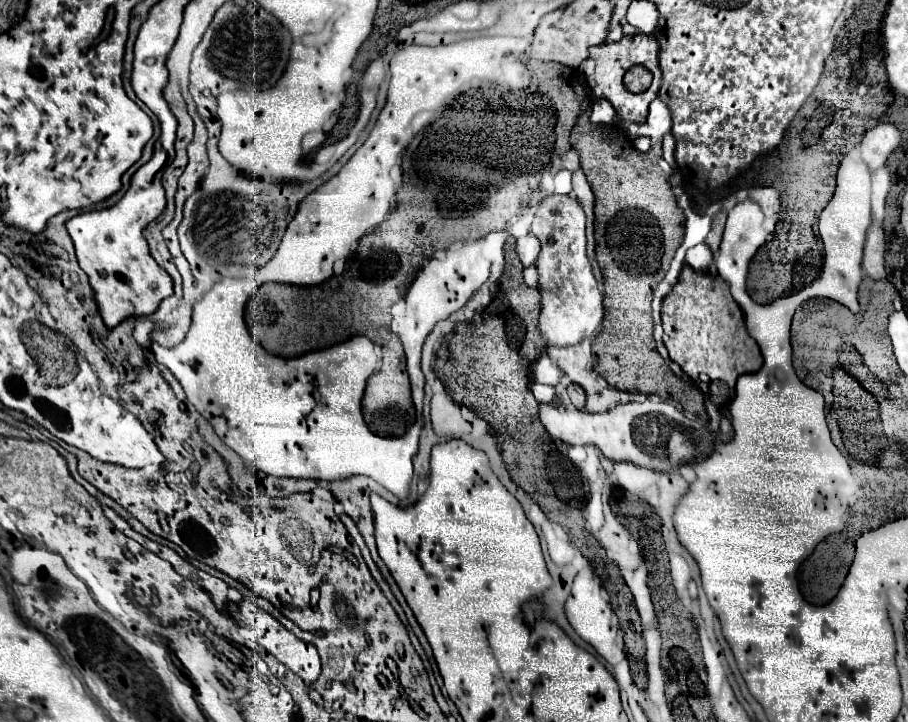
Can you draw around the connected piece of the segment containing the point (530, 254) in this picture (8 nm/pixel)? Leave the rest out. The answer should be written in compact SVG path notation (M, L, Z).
M525 235L517 239L517 257L521 259L523 267L533 265L537 255L539 255L539 239L535 235Z

